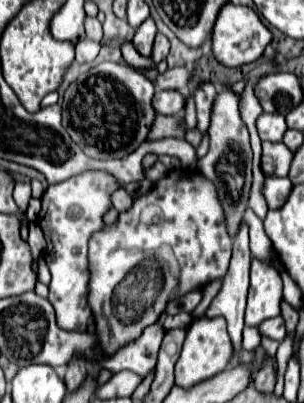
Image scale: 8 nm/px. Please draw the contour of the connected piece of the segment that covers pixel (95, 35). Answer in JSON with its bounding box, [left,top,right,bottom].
[85,16,103,42]

